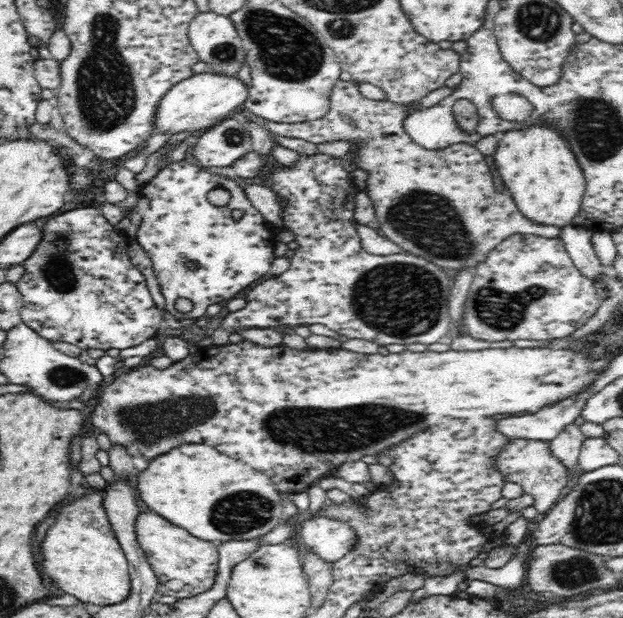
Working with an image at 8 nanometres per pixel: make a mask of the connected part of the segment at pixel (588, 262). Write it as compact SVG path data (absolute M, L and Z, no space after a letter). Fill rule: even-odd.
M568 223L560 227L559 237L564 243L567 253L574 262L574 265L581 271L582 275L596 279L607 269L596 256L592 240L592 230L584 225Z

